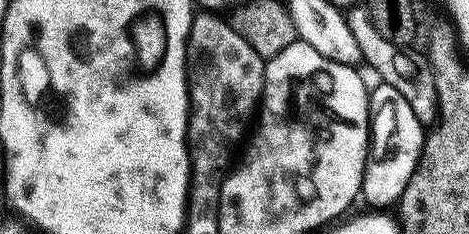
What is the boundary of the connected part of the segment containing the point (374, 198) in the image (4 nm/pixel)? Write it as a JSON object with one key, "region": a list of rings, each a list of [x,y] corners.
{"region":[[[384,83],[377,85],[378,89],[370,92],[372,112],[372,139],[370,151],[366,158],[366,169],[362,175],[361,199],[367,200],[367,205],[378,210],[389,209],[389,204],[397,205],[408,186],[408,178],[418,165],[422,153],[424,125],[412,114],[412,106],[404,102],[404,98],[392,86]]]}

